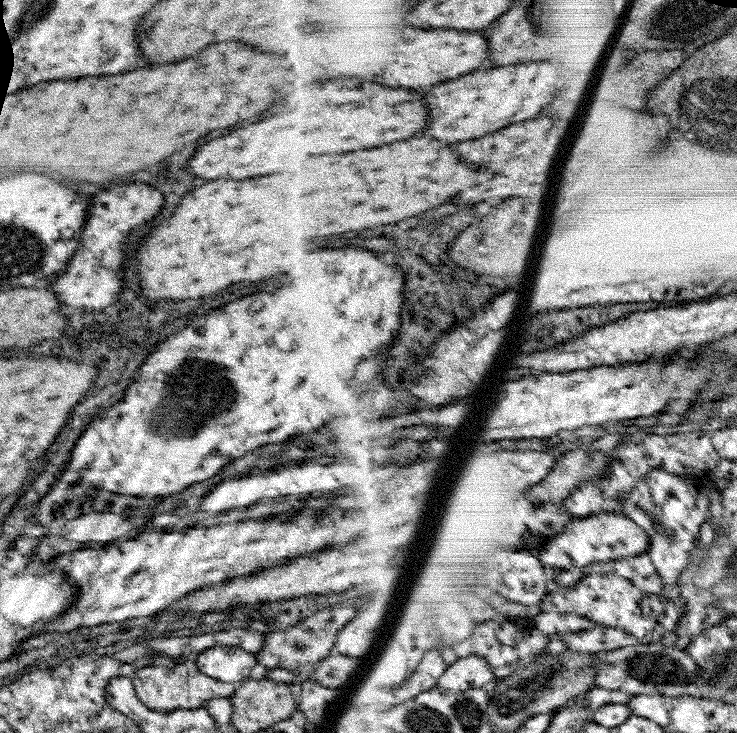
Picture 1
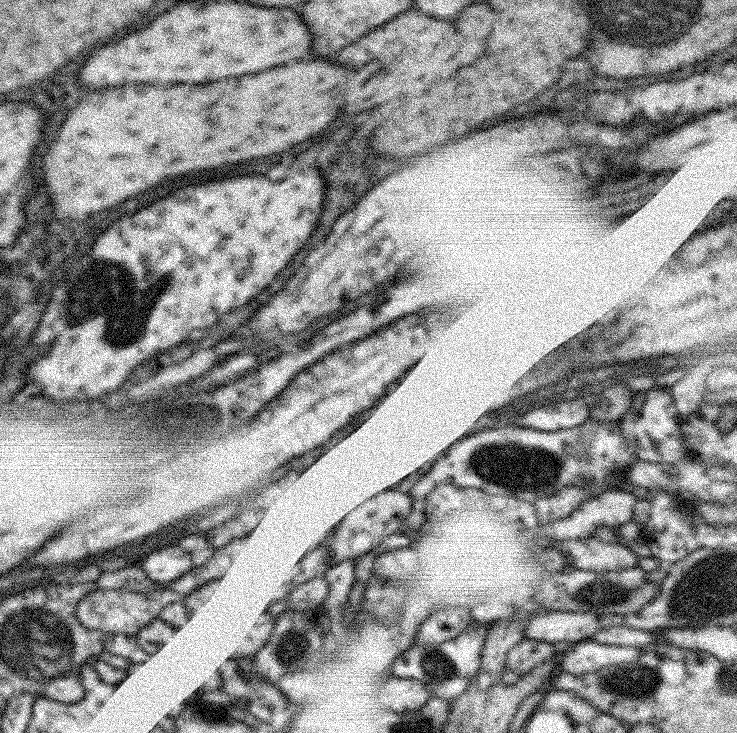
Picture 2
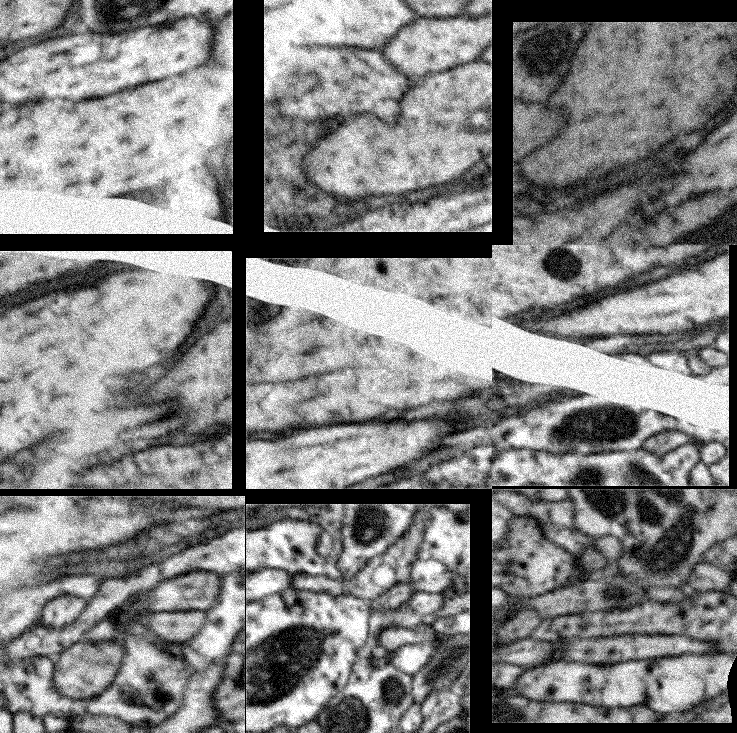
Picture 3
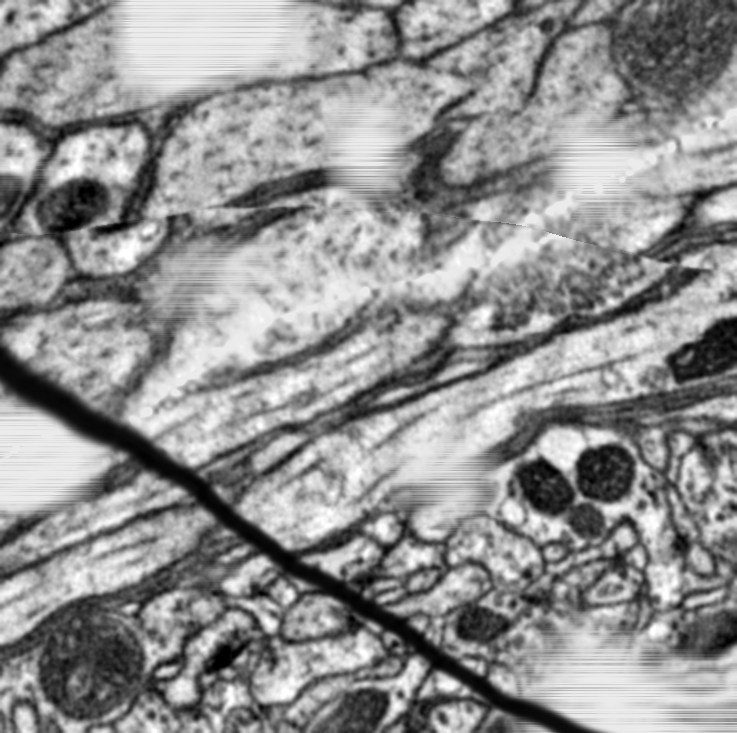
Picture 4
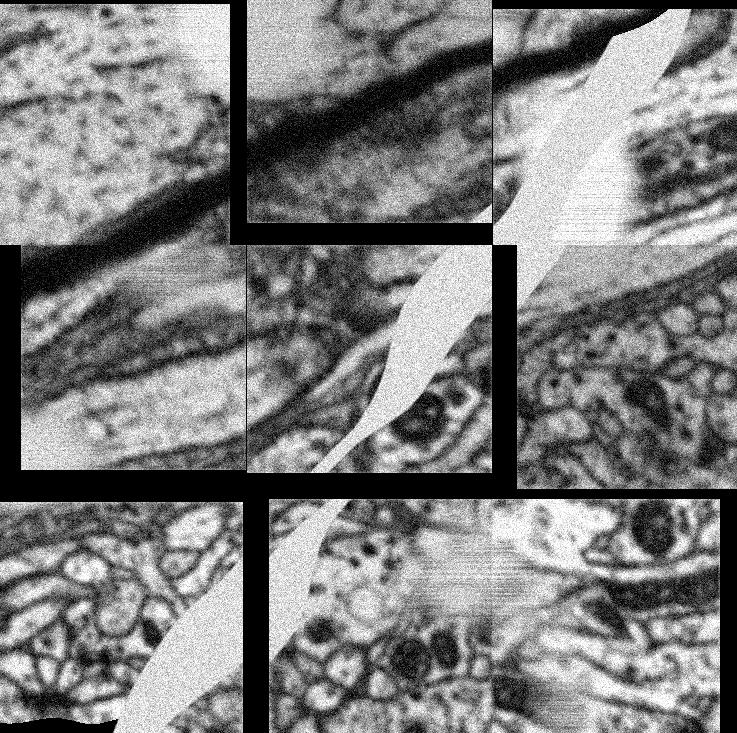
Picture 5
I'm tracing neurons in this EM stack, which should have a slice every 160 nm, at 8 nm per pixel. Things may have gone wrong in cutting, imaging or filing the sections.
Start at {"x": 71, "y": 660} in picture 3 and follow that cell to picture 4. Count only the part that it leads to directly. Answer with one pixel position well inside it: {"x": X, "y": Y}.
{"x": 314, "y": 616}

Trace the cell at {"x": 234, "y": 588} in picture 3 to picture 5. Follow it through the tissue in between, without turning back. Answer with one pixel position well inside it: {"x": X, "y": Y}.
{"x": 195, "y": 582}

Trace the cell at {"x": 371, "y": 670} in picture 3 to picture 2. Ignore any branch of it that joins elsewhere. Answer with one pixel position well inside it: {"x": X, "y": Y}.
{"x": 444, "y": 670}

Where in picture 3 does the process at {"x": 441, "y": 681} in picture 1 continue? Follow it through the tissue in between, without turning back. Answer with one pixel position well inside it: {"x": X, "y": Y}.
{"x": 409, "y": 659}

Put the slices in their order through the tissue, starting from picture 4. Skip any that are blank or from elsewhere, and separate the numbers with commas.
4, 2, 1, 5, 3

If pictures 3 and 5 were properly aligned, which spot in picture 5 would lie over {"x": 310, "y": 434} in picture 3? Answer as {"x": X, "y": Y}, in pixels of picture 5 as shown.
{"x": 305, "y": 321}

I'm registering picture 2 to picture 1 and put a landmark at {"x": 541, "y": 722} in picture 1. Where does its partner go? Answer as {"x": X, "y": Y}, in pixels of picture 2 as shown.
{"x": 533, "y": 646}

